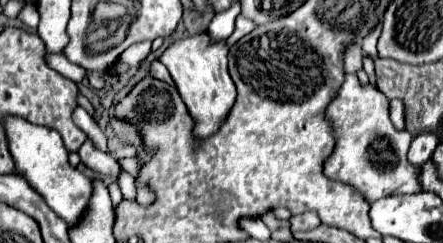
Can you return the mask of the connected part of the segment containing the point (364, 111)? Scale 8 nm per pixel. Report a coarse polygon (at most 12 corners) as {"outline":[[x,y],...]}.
{"outline":[[345,75],[325,119],[329,179],[369,203],[421,191],[375,85]]}

